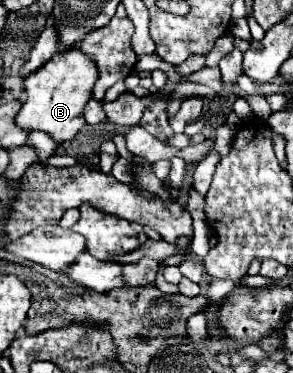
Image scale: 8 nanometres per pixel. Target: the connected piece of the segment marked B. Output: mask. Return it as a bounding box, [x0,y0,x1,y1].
[16,47,98,143]

